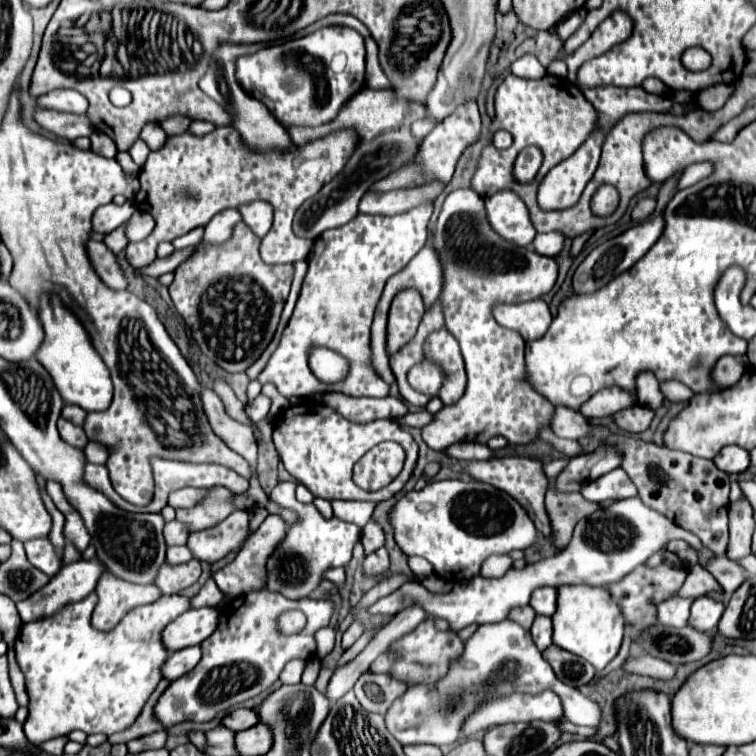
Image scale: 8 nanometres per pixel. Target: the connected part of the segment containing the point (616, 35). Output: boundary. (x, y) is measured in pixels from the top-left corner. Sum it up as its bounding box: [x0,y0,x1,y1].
[567,10,633,80]

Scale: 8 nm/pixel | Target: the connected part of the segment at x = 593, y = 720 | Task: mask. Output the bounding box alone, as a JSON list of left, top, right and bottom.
[385,620,601,746]

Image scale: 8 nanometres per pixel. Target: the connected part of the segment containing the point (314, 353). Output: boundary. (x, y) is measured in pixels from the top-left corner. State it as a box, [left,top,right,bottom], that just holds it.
[309,346,349,382]

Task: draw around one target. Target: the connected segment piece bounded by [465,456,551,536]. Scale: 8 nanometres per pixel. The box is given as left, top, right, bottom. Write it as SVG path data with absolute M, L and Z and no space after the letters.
M505 456L505 458L493 458L493 460L469 460L467 466L465 466L465 472L473 480L493 484L495 488L513 496L523 508L527 508L529 516L533 516L533 520L537 520L541 534L543 536L551 534L549 518L547 518L547 512L545 512L545 506L543 506L543 498L545 498L545 490L547 490L547 476L545 476L543 464L539 460L519 458L519 456Z

